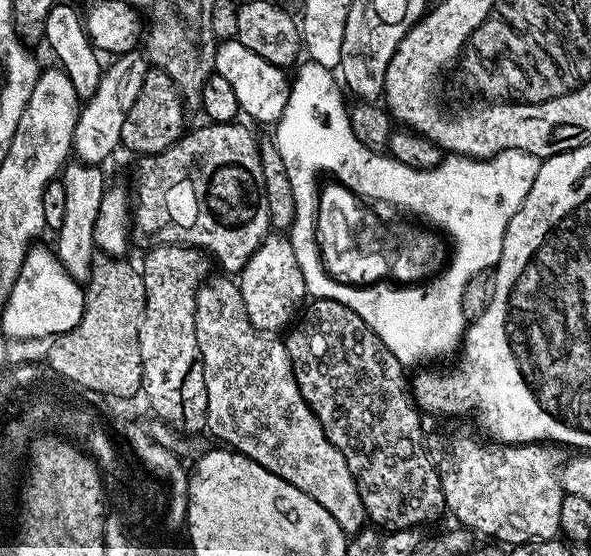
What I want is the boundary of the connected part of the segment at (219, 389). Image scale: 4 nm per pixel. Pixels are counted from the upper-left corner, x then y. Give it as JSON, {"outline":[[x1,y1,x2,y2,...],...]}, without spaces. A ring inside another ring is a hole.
{"outline":[[211,278,203,282,196,297,196,341,198,357,204,365,204,385,208,397,206,431,222,442,219,444,237,451,239,455,247,455,252,461,264,465,264,469,276,473,276,477,308,493,312,501,320,501,320,505,324,505,324,509,336,517,336,525,340,525,347,536,355,536,367,526,368,520,347,462,339,449,328,441,320,421,301,396,285,342,253,327,245,312,239,284,233,278,222,278,226,279]]}

